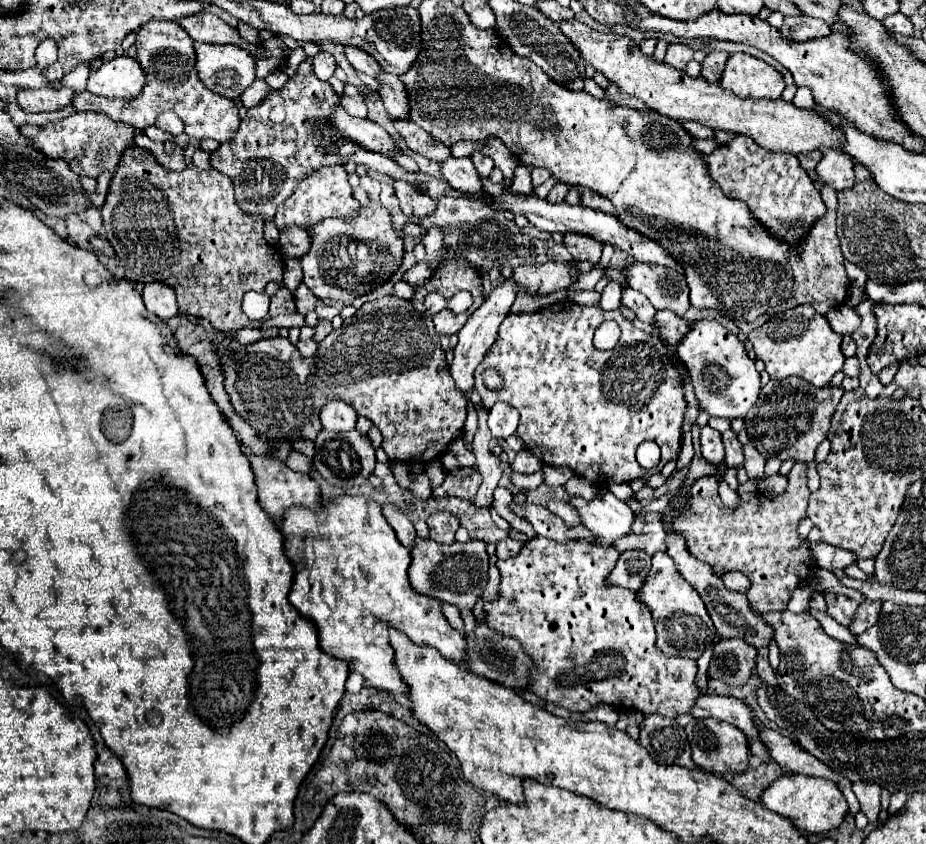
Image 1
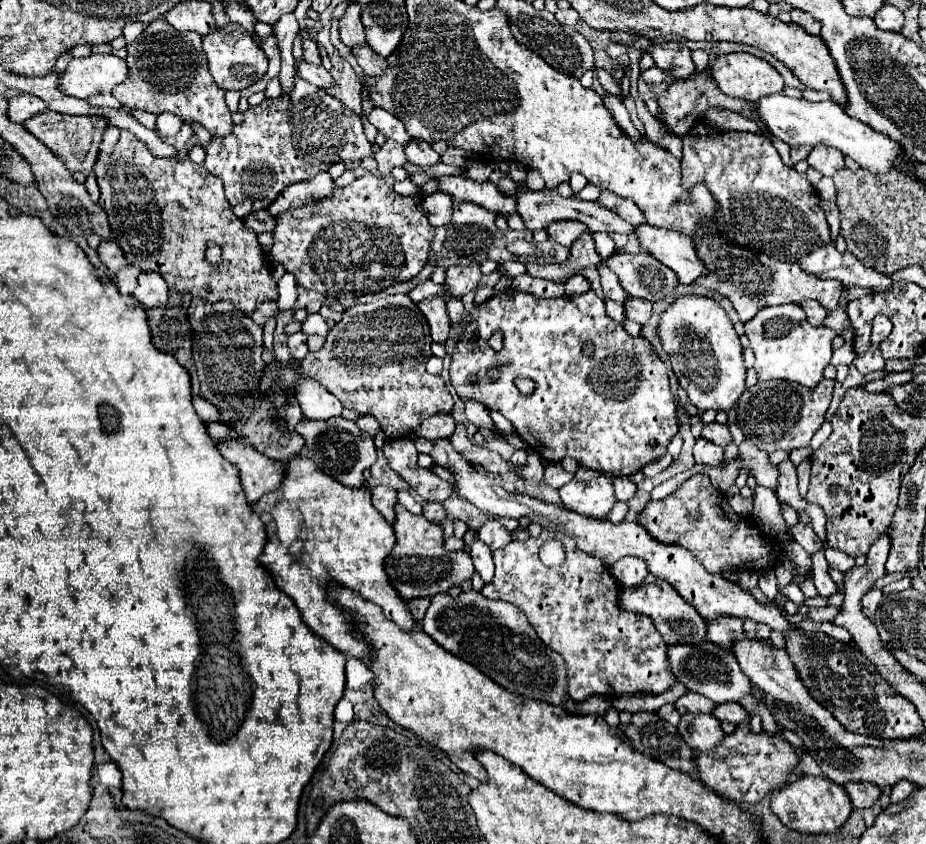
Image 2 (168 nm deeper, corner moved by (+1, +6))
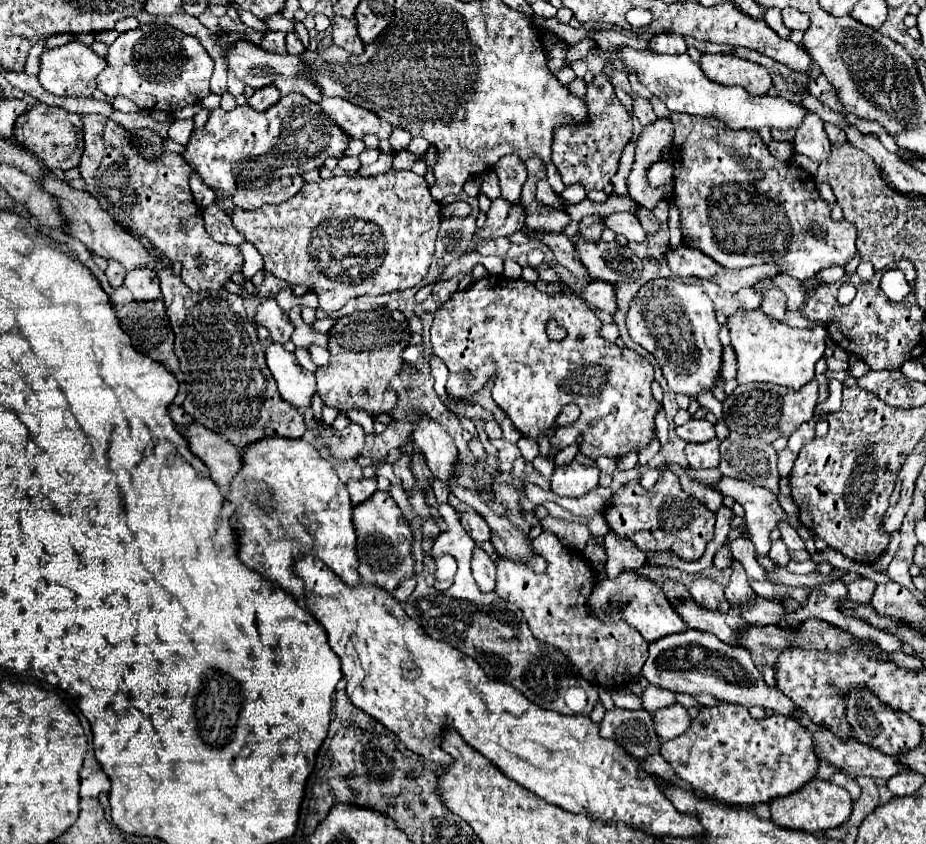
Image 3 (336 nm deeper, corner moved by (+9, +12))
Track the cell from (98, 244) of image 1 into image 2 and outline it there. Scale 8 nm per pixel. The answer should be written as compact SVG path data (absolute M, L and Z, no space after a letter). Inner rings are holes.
M102 240L98 246L98 256L110 272L118 272L122 266L126 266L124 252L120 250L116 240Z

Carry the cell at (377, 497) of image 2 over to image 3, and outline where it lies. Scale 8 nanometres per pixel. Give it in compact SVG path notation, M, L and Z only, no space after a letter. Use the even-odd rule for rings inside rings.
M366 478L350 480L350 482L346 482L346 486L348 486L348 492L350 492L350 500L356 506L356 504L368 500L376 492L376 478L370 478L370 480L366 480Z

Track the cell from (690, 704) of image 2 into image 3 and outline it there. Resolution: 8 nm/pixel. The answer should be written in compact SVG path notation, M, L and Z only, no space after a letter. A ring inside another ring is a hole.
M648 686L646 692L642 694L642 708L648 712L654 712L656 708L664 708L668 704L674 704L674 696L672 692L664 690L664 688L656 688L656 686Z

